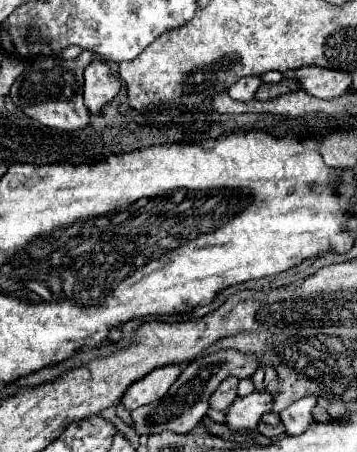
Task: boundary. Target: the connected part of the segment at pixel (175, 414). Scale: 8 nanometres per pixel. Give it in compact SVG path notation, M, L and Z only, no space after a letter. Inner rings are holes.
M220 350L220 352L192 360L190 364L186 364L182 368L178 380L172 384L172 388L168 390L168 394L162 400L156 400L154 404L148 404L148 406L142 406L142 408L136 408L130 412L136 434L150 436L150 434L156 434L162 430L190 432L208 412L208 398L220 386L222 380L226 380L228 376L250 378L256 368L258 368L258 362L254 360L254 356L246 356L236 350Z

